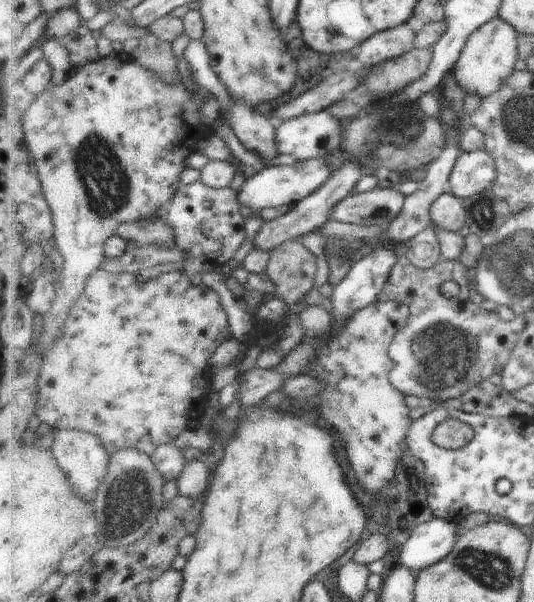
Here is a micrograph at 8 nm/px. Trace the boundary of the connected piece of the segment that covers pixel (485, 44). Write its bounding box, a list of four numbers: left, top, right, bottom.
[452,16,518,99]

